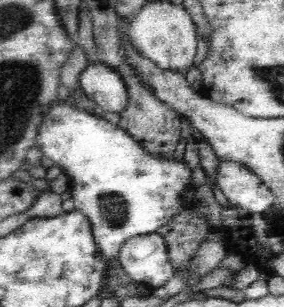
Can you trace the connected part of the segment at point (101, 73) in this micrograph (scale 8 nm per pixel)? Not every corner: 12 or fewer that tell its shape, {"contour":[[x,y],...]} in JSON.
{"contour":[[102,63],[88,65],[79,88],[101,112],[127,102],[121,77]]}

